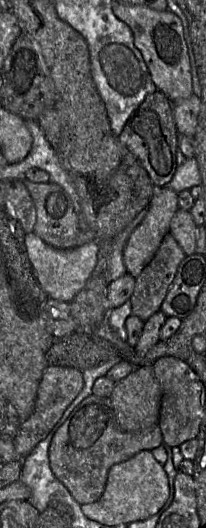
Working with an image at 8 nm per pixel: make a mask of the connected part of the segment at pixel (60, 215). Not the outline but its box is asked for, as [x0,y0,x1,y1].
[22,179,80,249]

